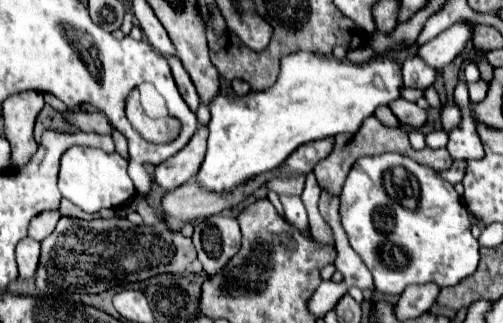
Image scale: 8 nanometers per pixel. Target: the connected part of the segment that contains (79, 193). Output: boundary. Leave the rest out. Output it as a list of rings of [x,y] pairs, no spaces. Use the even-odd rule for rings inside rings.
[[[72,146],[62,154],[58,188],[64,198],[88,214],[96,214],[102,208],[120,208],[128,198],[136,196],[136,188],[128,176],[128,162],[116,152],[106,154],[88,146]]]

